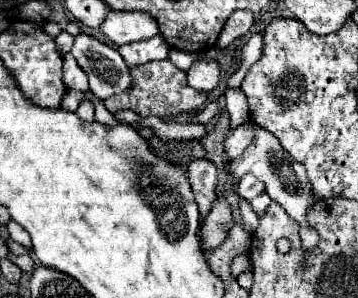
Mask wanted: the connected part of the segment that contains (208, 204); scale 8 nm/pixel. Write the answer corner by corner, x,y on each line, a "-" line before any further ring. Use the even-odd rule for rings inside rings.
197,159
191,161
187,167
187,179
191,185
191,191
195,195
195,203
199,205
201,221
209,215
211,207
215,205
215,189
217,189
217,169
211,161

